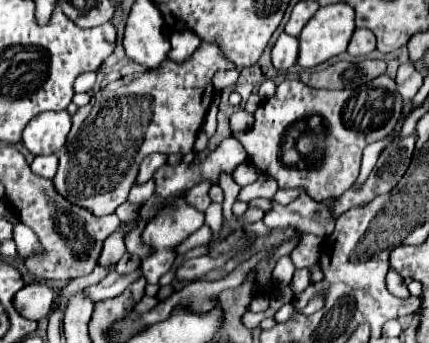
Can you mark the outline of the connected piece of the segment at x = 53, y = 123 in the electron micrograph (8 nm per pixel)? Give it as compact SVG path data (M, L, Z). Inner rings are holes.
M66 110L54 114L40 114L38 118L34 118L34 122L30 122L30 126L26 126L22 142L34 156L56 154L66 144L70 126L72 118Z

